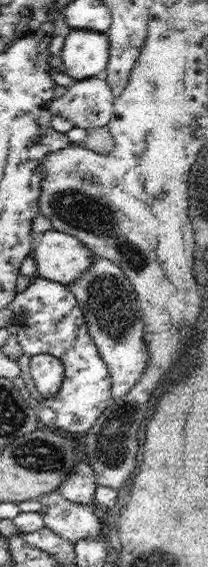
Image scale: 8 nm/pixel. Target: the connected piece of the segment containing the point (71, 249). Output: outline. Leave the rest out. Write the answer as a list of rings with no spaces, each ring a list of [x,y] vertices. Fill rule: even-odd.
[[[53,227],[40,235],[33,254],[38,277],[65,285],[86,272],[93,258],[82,241]]]

